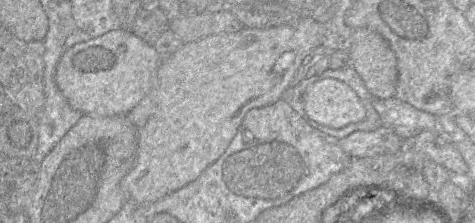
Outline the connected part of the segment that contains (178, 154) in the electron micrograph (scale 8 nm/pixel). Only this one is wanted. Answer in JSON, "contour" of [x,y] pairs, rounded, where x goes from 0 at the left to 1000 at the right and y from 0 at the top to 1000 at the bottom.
{"contour":[[[632,81],[625,103],[615,112],[594,112],[564,130],[512,121],[505,139],[493,148],[465,148],[421,170],[419,179],[385,197],[360,251],[343,265],[331,318],[326,386],[265,511],[288,592],[284,722],[274,767],[259,794],[253,821],[253,839],[263,865],[267,897],[291,919],[324,906],[413,807],[438,744],[448,735],[474,682],[522,498],[577,466],[594,439],[598,413],[613,386],[613,368],[636,269],[651,233],[678,202],[680,161],[682,108],[655,81]]]}

